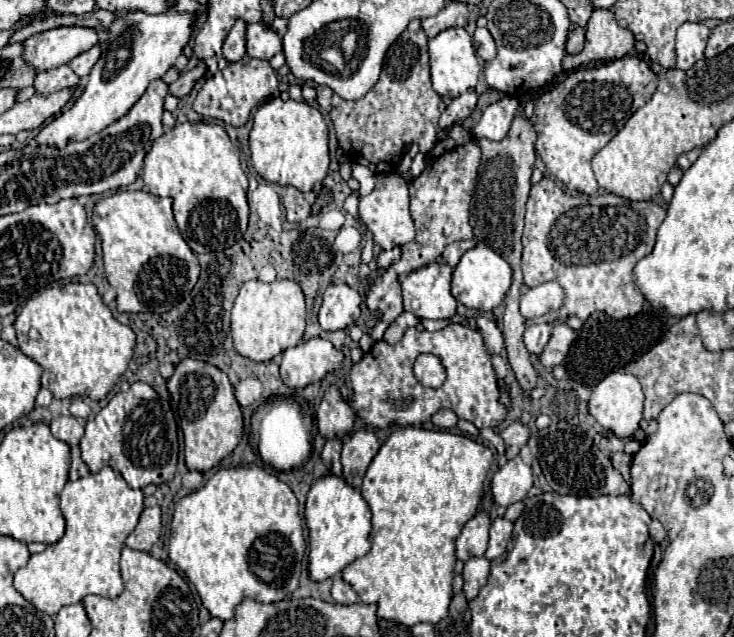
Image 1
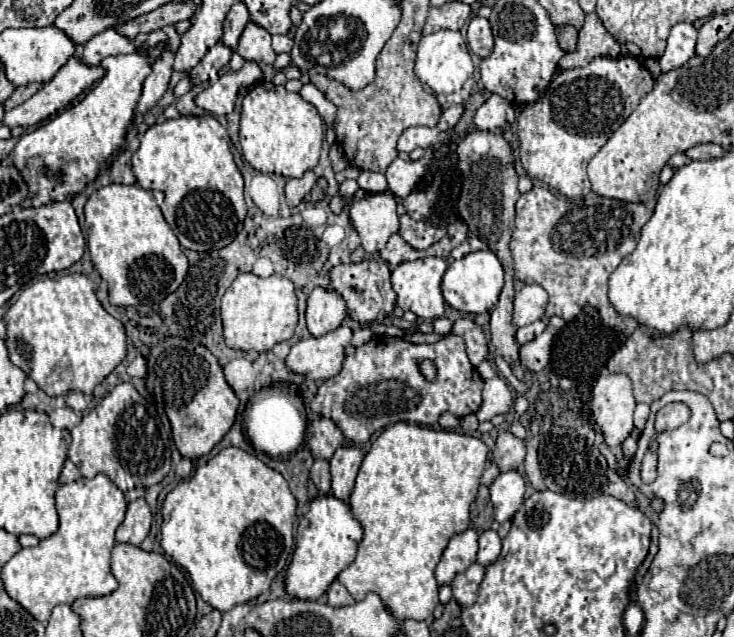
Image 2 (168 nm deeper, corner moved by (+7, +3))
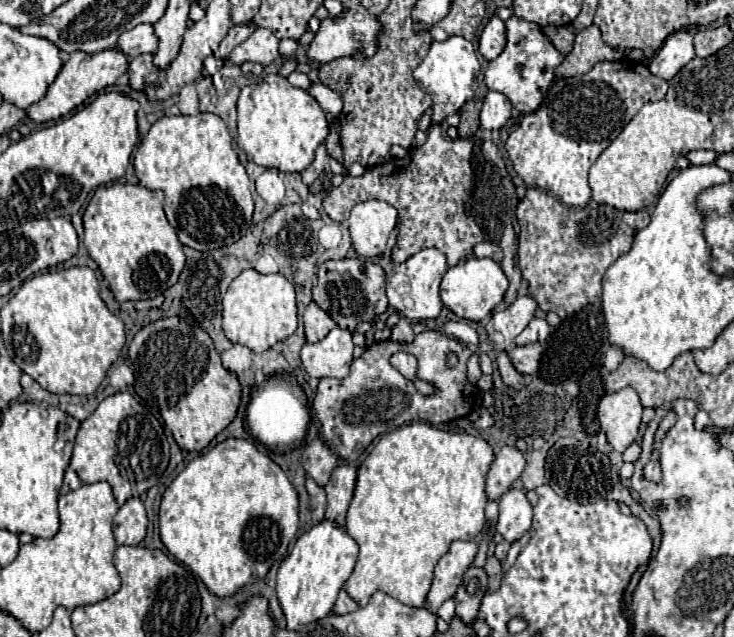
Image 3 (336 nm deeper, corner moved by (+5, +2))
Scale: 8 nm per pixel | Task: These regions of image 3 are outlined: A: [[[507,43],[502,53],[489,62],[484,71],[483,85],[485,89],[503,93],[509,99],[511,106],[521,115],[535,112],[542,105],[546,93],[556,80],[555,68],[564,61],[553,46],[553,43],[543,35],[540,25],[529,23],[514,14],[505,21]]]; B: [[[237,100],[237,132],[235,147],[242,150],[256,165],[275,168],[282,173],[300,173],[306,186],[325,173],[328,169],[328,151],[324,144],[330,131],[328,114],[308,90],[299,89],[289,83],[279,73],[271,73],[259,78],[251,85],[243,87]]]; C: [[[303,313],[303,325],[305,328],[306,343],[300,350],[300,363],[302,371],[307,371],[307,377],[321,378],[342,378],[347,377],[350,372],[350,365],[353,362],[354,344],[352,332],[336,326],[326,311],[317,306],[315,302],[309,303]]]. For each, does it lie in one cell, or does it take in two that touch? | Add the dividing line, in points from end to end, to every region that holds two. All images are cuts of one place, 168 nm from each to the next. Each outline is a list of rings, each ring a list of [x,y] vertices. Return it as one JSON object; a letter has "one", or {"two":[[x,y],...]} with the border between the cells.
{"A":"one","B":{"two":[[323,144],[314,151],[312,161],[299,172]]},"C":{"two":[[335,325],[323,338],[315,342],[306,343]]}}

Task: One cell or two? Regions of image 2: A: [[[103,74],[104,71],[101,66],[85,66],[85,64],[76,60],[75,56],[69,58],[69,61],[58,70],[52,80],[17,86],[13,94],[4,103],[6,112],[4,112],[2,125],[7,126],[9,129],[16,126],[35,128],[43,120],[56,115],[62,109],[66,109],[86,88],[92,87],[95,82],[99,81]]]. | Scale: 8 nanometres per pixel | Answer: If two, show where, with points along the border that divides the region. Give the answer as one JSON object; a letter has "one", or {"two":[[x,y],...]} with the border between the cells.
{"A":{"two":[[48,82],[25,101],[6,111]]}}

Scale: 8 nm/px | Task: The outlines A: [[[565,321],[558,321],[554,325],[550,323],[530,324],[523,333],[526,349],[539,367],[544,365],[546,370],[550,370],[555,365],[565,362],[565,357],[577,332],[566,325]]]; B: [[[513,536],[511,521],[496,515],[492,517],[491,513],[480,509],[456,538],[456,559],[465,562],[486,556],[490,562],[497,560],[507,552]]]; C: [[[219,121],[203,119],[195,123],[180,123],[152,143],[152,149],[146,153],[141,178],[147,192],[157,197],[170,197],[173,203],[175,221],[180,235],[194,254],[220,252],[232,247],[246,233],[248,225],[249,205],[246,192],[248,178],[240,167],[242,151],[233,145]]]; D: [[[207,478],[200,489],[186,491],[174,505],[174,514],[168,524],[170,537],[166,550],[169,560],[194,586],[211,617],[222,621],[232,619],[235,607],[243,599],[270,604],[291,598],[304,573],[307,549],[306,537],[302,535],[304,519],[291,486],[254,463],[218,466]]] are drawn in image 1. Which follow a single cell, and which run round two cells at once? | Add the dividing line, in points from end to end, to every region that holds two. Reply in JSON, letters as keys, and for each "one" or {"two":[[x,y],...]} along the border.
{"A":{"two":[[553,325],[546,344],[535,358]]},"B":{"two":[[492,517],[488,529],[485,555]]},"C":"one","D":"one"}

